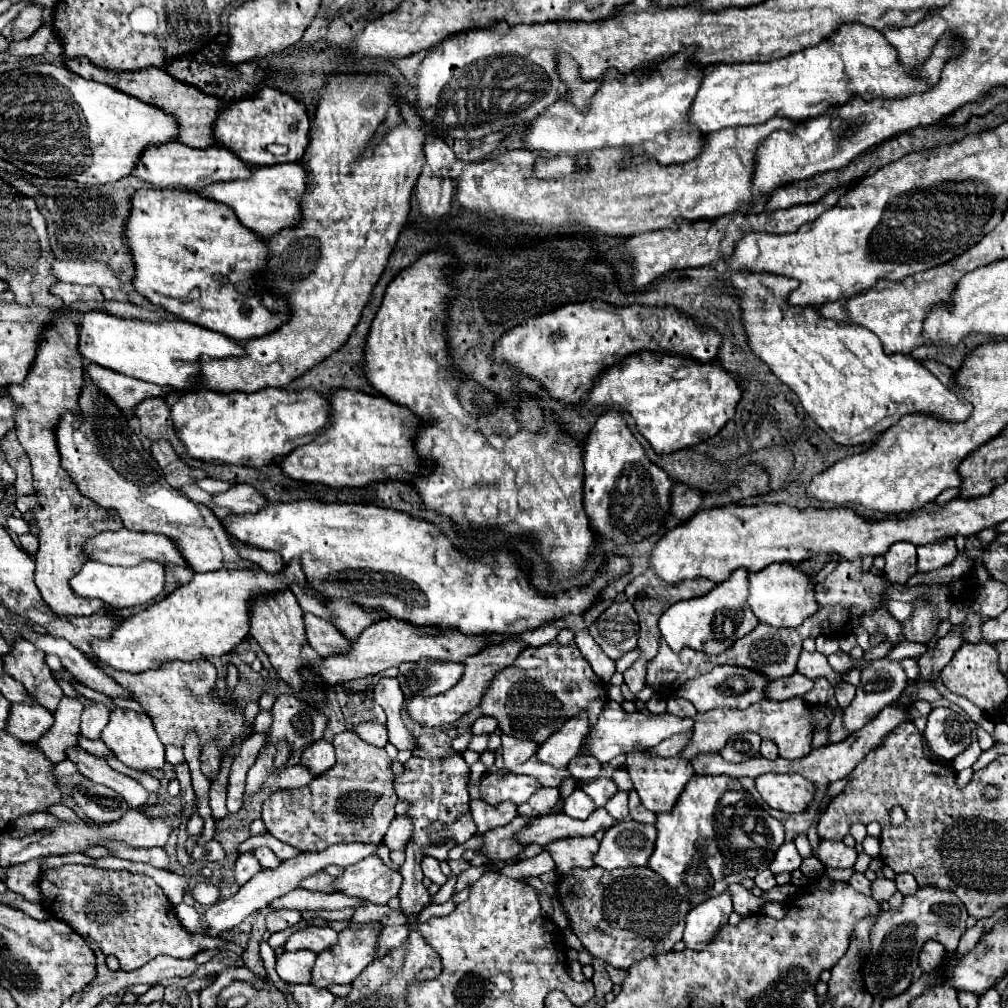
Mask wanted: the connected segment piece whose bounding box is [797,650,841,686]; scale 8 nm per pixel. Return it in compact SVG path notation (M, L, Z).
M801 652L799 662L797 662L797 672L815 680L815 678L827 678L833 686L837 686L841 682L841 676L837 672L833 672L833 668L829 666L827 658L819 652Z

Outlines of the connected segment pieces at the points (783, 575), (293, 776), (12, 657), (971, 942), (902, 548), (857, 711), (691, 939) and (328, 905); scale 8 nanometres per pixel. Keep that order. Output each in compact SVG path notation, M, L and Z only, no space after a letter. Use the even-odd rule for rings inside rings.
M771 564L769 568L763 568L761 572L755 572L749 576L749 606L753 614L761 622L767 622L771 626L801 626L805 618L813 616L819 610L819 604L815 600L815 584L811 582L811 576L803 574L793 564Z
M297 764L297 766L287 766L281 774L279 774L279 786L281 788L303 788L307 786L311 780L315 778L313 772L309 772L305 766Z
M17 640L13 650L3 656L5 672L9 672L17 682L25 684L25 690L49 712L57 710L63 698L61 688L51 676L45 664L45 652L27 640Z
M977 920L977 924L975 924L973 928L967 928L967 932L963 934L963 938L961 938L959 948L957 948L955 954L965 954L965 952L969 952L971 948L975 948L975 944L979 942L979 938L981 938L981 934L983 934L985 922L987 922L987 920Z
M895 542L885 554L885 578L903 584L917 572L917 552L909 542Z
M881 658L881 660L875 660L871 664L867 664L865 668L861 668L861 682L857 686L857 696L843 710L843 722L845 722L847 730L855 732L861 726L865 726L867 722L871 722L873 714L877 716L887 704L895 702L905 692L905 684L909 684L909 678L907 678L905 670L901 668L901 664L897 660Z
M727 890L695 906L687 916L687 926L683 934L685 946L689 950L703 950L705 944L709 944L717 936L717 932L727 924L731 912L733 902Z
M297 888L285 898L277 898L277 902L269 904L269 908L295 908L295 910L343 910L343 908L355 908L359 906L359 898L351 898L347 894L335 892L335 894L323 894L323 892L311 892Z

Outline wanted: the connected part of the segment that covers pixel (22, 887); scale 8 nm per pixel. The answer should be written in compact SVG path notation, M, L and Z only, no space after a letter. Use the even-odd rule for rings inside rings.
M39 860L21 864L21 866L13 866L7 870L7 888L19 892L25 896L25 900L39 904L41 902L41 892L37 886L37 878L39 878Z

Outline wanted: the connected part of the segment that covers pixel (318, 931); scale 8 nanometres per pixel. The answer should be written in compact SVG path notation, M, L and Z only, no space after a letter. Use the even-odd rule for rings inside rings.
M307 926L303 930L295 930L283 948L285 950L313 950L319 954L321 950L329 948L333 942L337 942L337 932L331 930L329 926Z

